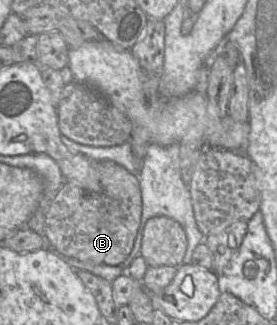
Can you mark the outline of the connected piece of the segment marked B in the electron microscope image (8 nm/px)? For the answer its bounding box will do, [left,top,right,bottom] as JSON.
[45,161,142,266]

